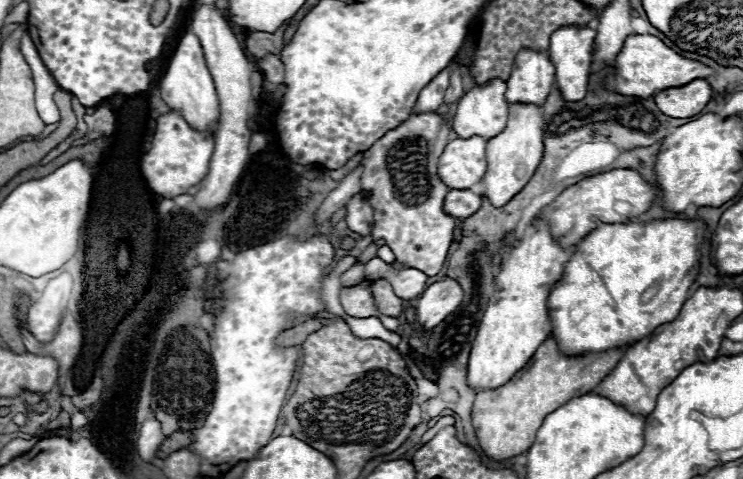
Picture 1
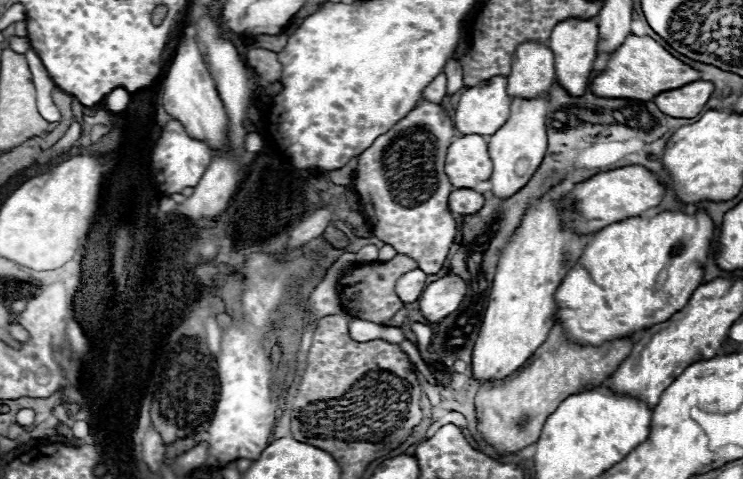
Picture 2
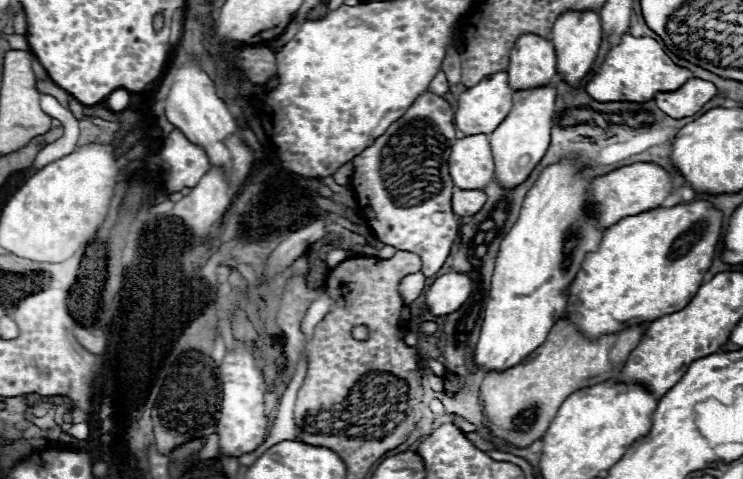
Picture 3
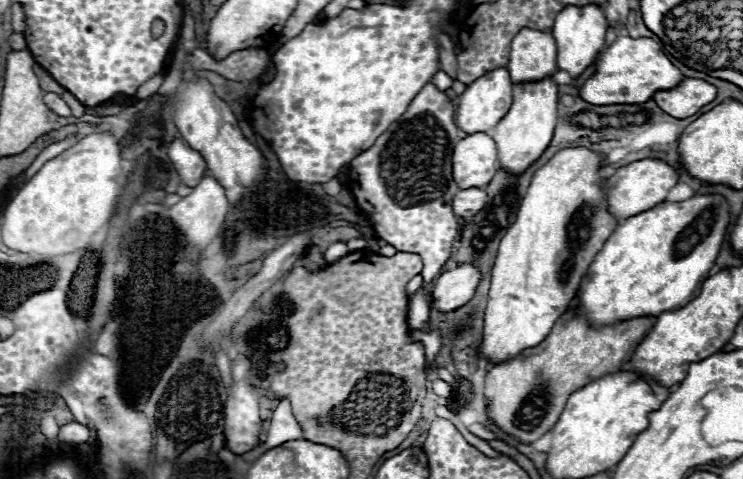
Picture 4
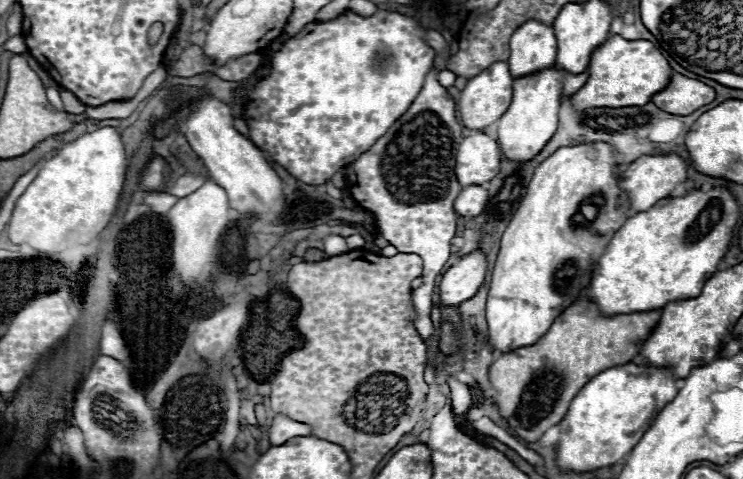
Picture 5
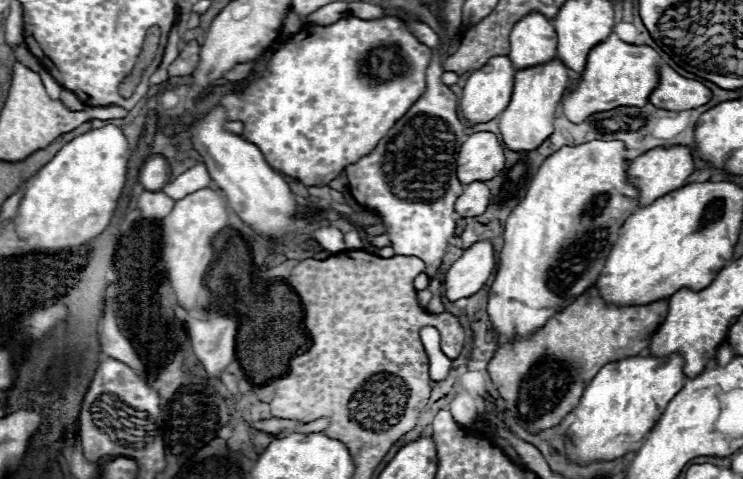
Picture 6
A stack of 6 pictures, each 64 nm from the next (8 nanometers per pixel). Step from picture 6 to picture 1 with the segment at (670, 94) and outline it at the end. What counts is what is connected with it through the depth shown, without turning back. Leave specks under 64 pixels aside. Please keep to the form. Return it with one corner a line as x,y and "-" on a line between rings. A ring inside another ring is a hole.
698,78
684,86
660,90
654,98
656,98
656,106
666,116
686,118
686,116
698,114
710,102
710,96
712,96
710,84
702,78

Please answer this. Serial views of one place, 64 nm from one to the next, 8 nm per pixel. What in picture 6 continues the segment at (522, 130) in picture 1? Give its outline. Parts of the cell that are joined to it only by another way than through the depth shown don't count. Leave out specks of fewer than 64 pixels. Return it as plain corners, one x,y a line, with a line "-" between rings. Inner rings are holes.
558,58
550,60
548,64
516,72
512,100
508,108
500,114
500,136
508,150
518,150
518,152
536,150
554,132
556,110
568,86
568,78
570,70

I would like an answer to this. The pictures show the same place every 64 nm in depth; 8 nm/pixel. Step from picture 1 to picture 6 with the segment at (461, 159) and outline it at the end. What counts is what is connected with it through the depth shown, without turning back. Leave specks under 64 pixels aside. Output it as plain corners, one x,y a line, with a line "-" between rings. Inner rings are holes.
492,132
470,134
458,152
458,180
462,184
486,182
504,168
504,150

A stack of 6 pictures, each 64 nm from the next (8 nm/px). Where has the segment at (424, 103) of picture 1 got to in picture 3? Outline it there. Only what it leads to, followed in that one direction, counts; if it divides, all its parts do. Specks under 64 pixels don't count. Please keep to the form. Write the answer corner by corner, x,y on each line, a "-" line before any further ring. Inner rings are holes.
442,72
436,74
436,78
430,82
428,90
430,90
432,94
438,94
438,96
444,96
444,94
448,92
448,82
446,82
446,78
444,78

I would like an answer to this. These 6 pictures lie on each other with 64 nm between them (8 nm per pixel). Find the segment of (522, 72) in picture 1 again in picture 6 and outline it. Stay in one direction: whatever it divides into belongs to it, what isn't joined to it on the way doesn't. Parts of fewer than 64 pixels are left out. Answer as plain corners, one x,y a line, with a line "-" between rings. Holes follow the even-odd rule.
532,12
524,16
510,34
510,60
514,70
526,70
556,58
556,32
550,20

